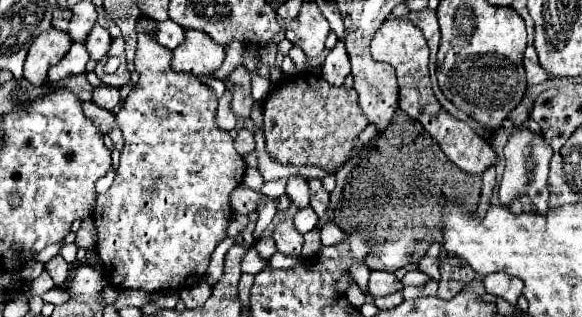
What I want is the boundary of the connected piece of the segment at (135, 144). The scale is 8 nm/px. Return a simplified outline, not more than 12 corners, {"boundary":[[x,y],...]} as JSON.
{"boundary":[[138,25],[98,195],[104,277],[176,291],[226,237],[246,161],[214,91]]}

